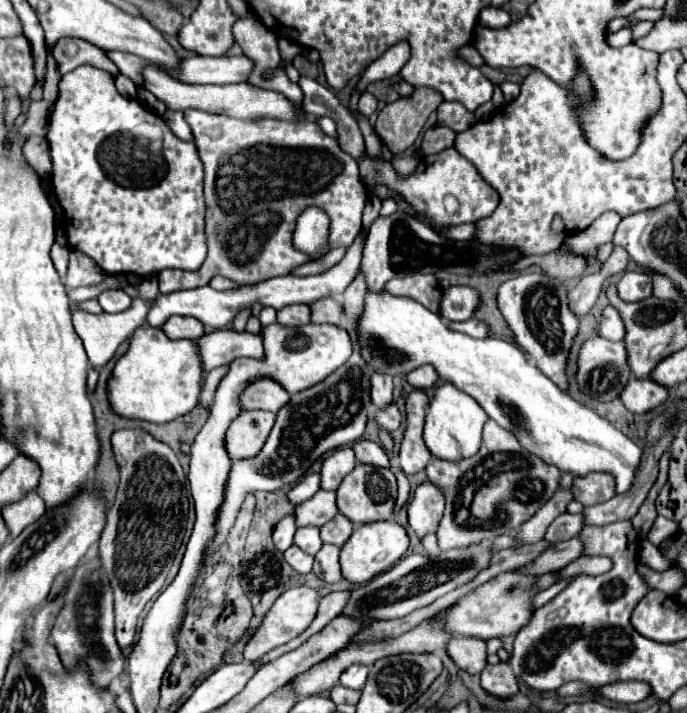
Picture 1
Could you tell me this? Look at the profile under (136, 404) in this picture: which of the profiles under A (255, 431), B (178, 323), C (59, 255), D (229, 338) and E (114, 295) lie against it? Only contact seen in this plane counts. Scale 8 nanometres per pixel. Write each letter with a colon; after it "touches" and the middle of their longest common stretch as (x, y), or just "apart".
A: apart
B: touches (176, 339)
C: apart
D: touches (201, 356)
E: apart

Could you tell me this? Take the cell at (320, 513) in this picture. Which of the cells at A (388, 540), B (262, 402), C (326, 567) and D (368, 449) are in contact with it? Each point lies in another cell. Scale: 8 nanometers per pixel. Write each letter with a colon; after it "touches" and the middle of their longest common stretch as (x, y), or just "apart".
A: apart
B: apart
C: apart
D: apart

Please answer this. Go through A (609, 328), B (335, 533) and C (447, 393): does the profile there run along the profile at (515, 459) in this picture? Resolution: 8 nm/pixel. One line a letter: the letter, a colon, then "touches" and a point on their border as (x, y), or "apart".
A: apart
B: apart
C: touches (467, 456)

